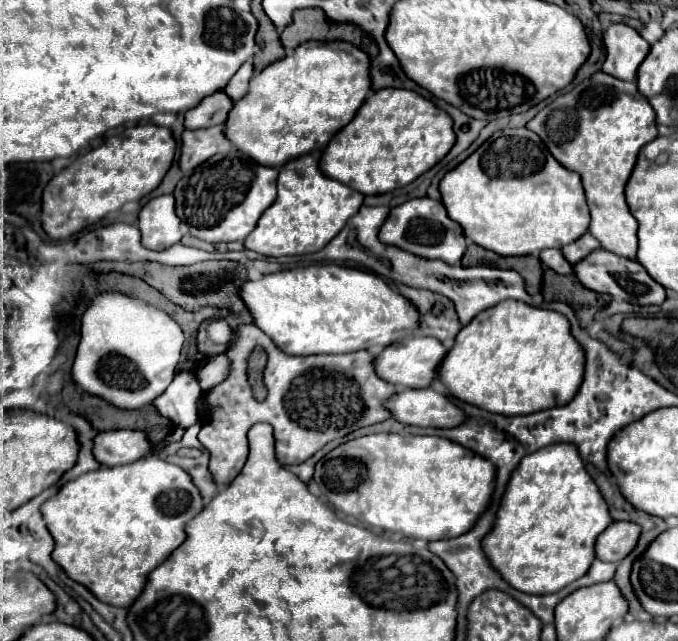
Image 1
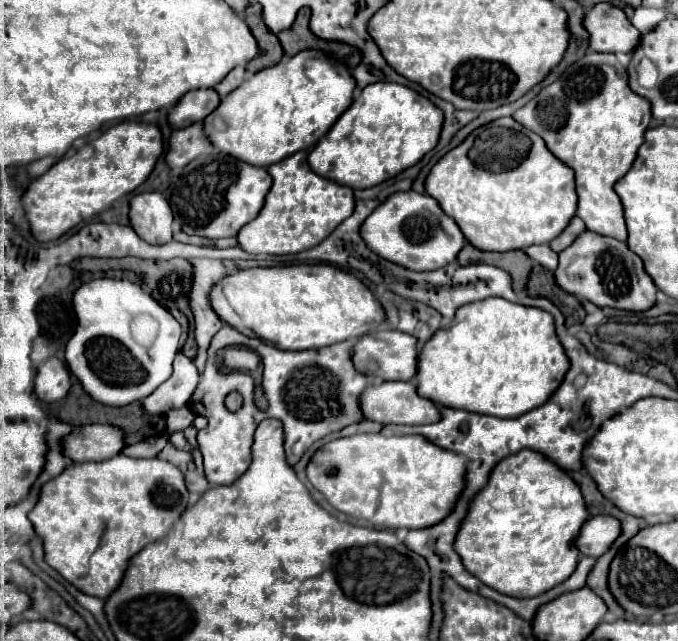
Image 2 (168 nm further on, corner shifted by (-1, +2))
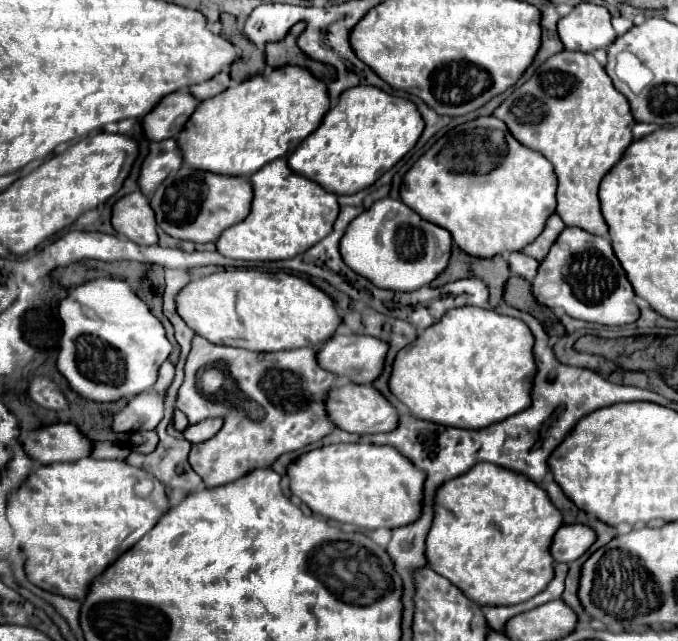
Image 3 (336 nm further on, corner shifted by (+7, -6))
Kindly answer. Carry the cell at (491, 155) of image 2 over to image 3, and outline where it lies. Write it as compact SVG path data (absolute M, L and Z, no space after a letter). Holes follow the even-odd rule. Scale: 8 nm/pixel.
M476 117L456 125L406 171L400 199L420 217L450 231L454 243L474 257L494 257L504 251L520 251L544 229L546 219L556 209L556 175L552 163L538 151L518 143L504 121L496 117Z

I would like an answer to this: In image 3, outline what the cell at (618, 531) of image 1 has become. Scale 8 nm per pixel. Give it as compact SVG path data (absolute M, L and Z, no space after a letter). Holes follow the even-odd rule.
M578 523L562 525L556 531L550 545L552 559L560 563L570 563L580 555L584 555L594 541L596 541L596 533L588 525L578 525Z

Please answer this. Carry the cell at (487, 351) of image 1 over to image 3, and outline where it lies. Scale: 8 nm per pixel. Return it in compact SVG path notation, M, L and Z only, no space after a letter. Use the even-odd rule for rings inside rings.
M456 307L450 309L436 325L418 335L412 345L398 351L392 363L388 387L416 419L464 429L482 429L502 421L504 417L512 417L530 405L530 387L536 373L532 345L534 337L524 321L498 315L496 311L482 307Z

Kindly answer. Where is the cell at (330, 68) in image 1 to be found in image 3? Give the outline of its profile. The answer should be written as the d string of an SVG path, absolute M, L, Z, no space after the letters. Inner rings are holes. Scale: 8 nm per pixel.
M296 65L278 67L270 73L248 77L208 101L200 101L178 137L180 153L194 169L250 177L266 163L288 157L318 129L328 109L326 87L308 69Z

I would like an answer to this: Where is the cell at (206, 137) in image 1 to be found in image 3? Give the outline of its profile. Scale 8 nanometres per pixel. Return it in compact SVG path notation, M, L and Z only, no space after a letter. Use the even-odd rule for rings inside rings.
M164 139L158 143L150 143L150 153L142 163L138 185L146 197L158 189L158 185L168 177L170 171L182 167L182 155L178 151L176 139Z

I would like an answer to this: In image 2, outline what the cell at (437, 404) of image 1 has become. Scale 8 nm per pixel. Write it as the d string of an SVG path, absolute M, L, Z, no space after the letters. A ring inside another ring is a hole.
M384 381L380 385L370 385L362 399L362 411L370 421L378 423L398 423L398 425L428 425L432 421L440 421L440 409L434 405L434 401L424 399L416 391L416 381L396 383L396 381Z

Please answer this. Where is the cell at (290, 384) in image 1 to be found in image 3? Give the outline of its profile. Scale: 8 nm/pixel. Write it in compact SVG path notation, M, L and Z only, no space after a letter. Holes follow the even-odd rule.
M194 337L192 351L184 365L184 383L178 389L176 405L188 417L190 425L208 417L222 417L226 421L218 435L214 435L210 441L192 445L188 457L192 469L202 477L206 487L220 487L240 479L252 469L270 467L276 457L286 451L296 451L304 445L320 441L334 429L334 423L324 411L324 397L330 387L334 387L334 375L316 363L314 347L284 353L252 353L246 349L214 345L204 337ZM210 363L226 365L240 391L264 407L264 421L254 423L246 417L226 417L224 405L212 403L196 391L196 371Z

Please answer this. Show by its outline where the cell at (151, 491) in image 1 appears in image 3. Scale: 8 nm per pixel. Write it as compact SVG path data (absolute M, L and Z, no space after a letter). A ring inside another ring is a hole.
M82 457L80 461L72 461L72 465L34 467L34 471L24 479L24 485L8 495L6 519L24 553L26 577L50 593L84 599L92 579L100 575L110 563L114 563L116 557L128 551L136 541L140 541L158 523L166 509L168 499L164 485L150 473L128 465L126 461ZM140 479L150 479L154 483L154 489L146 497L138 497L134 493L134 485Z

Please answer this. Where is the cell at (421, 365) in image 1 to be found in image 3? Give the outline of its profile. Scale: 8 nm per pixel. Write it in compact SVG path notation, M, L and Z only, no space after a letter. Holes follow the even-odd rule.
M334 333L334 337L330 337L322 347L318 347L316 355L318 355L318 363L322 365L322 369L338 377L348 377L354 383L372 383L382 371L386 351L388 351L388 345L384 345L384 341L376 337Z

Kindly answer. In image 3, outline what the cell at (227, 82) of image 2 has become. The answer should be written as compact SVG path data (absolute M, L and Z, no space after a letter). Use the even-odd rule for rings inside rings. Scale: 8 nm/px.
M224 69L224 71L216 73L216 77L212 77L212 79L208 79L208 81L202 81L200 85L190 85L188 91L190 91L198 101L202 101L202 99L208 99L208 97L214 97L214 95L222 93L228 85L230 85L230 73L228 73L228 69Z

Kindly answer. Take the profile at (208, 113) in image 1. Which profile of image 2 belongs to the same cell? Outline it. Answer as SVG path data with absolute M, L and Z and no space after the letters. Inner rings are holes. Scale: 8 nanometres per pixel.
M216 89L188 91L170 111L168 115L170 125L174 129L180 129L180 127L188 127L192 123L204 121L204 117L208 117L218 105L220 105L220 95L216 93Z

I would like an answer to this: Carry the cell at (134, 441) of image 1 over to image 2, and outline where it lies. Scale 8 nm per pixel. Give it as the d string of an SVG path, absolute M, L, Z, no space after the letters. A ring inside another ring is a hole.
M86 425L64 439L64 453L76 463L106 461L124 447L124 431L114 425Z

